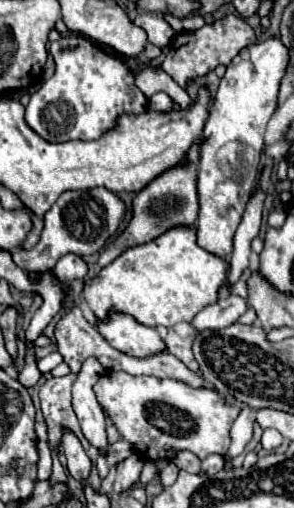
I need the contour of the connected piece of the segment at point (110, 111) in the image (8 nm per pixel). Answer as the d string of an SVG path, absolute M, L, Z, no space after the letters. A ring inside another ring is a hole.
M83 35L61 37L51 43L49 51L55 59L55 75L31 95L29 105L25 107L27 125L45 141L95 141L103 133L111 131L119 117L147 111L147 97L135 85L135 75L131 69L91 39ZM65 47L75 49L63 51Z

